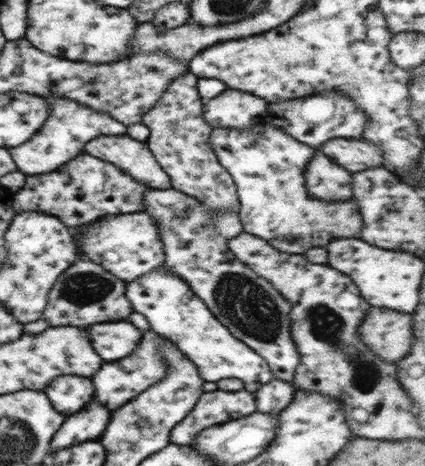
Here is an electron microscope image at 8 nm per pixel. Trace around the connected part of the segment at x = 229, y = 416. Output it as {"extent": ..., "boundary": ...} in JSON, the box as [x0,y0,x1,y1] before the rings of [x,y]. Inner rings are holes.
{"extent":[171,391,257,446],"boundary":[[[211,391],[211,393],[205,393],[205,395],[201,395],[201,399],[193,407],[193,411],[189,411],[189,415],[181,423],[178,423],[175,429],[171,430],[171,444],[191,446],[197,435],[211,425],[227,423],[228,420],[239,419],[239,417],[244,418],[254,411],[257,411],[256,399],[249,391]]]}

